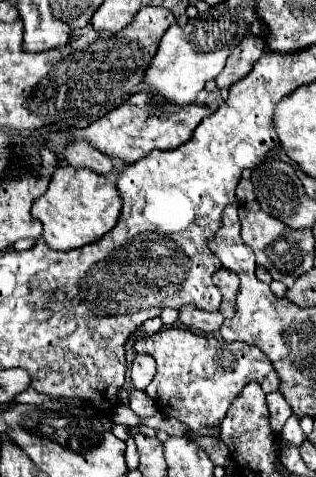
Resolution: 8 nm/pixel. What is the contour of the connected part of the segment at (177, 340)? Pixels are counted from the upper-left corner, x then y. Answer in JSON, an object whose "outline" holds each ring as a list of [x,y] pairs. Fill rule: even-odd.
{"outline":[[[170,327],[170,329],[158,331],[154,335],[136,339],[134,351],[152,355],[156,359],[156,375],[154,375],[152,383],[148,385],[146,393],[156,401],[158,411],[162,411],[164,417],[174,417],[182,425],[186,425],[186,431],[188,431],[190,439],[198,439],[198,437],[216,437],[216,439],[220,439],[220,423],[222,423],[230,403],[238,397],[238,393],[242,391],[244,385],[256,381],[258,385],[262,385],[262,389],[266,393],[278,391],[278,385],[280,385],[280,377],[278,377],[272,361],[268,361],[268,357],[256,345],[226,343],[220,337],[198,335],[190,329]]]}

